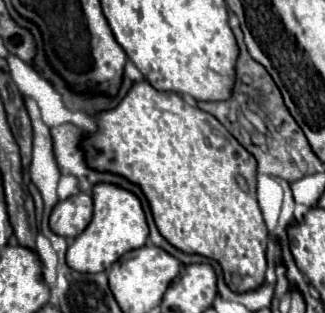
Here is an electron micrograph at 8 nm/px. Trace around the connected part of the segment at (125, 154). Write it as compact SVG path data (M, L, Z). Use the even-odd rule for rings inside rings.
M146 80L140 84L134 84L132 90L128 92L128 96L116 106L116 110L110 112L102 112L98 118L100 130L96 134L92 134L90 138L86 138L82 142L82 148L86 152L86 162L90 168L96 170L108 170L108 172L116 172L122 174L124 178L128 178L130 182L136 182L142 192L146 194L152 214L154 214L154 222L160 230L160 234L178 250L186 252L186 254L200 254L206 258L216 260L222 266L224 272L224 280L228 284L228 288L232 292L250 292L256 290L258 286L264 284L264 274L266 274L266 246L268 246L268 228L264 224L260 206L258 206L258 198L256 198L256 158L234 138L230 136L230 132L208 112L200 110L196 100L185 94L174 94L174 92L158 92L154 90Z

